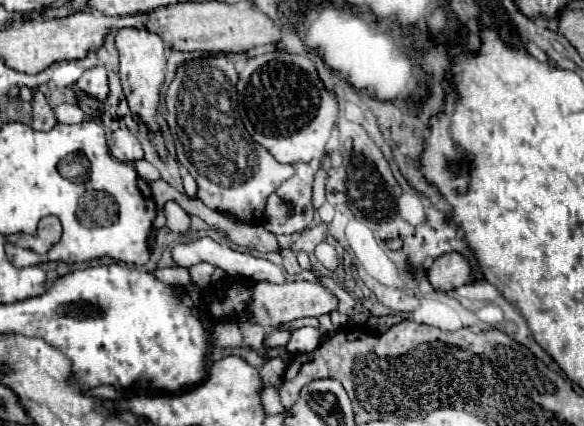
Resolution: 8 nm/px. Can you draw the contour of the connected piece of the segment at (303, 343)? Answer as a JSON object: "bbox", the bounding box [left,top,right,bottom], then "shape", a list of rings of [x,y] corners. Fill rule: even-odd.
{"bbox":[286,328,322,354],"shape":[[[300,328],[300,330],[292,332],[292,338],[290,338],[286,350],[292,354],[304,354],[304,352],[316,350],[316,346],[320,346],[320,342],[322,342],[322,334],[318,332],[318,328]]]}

